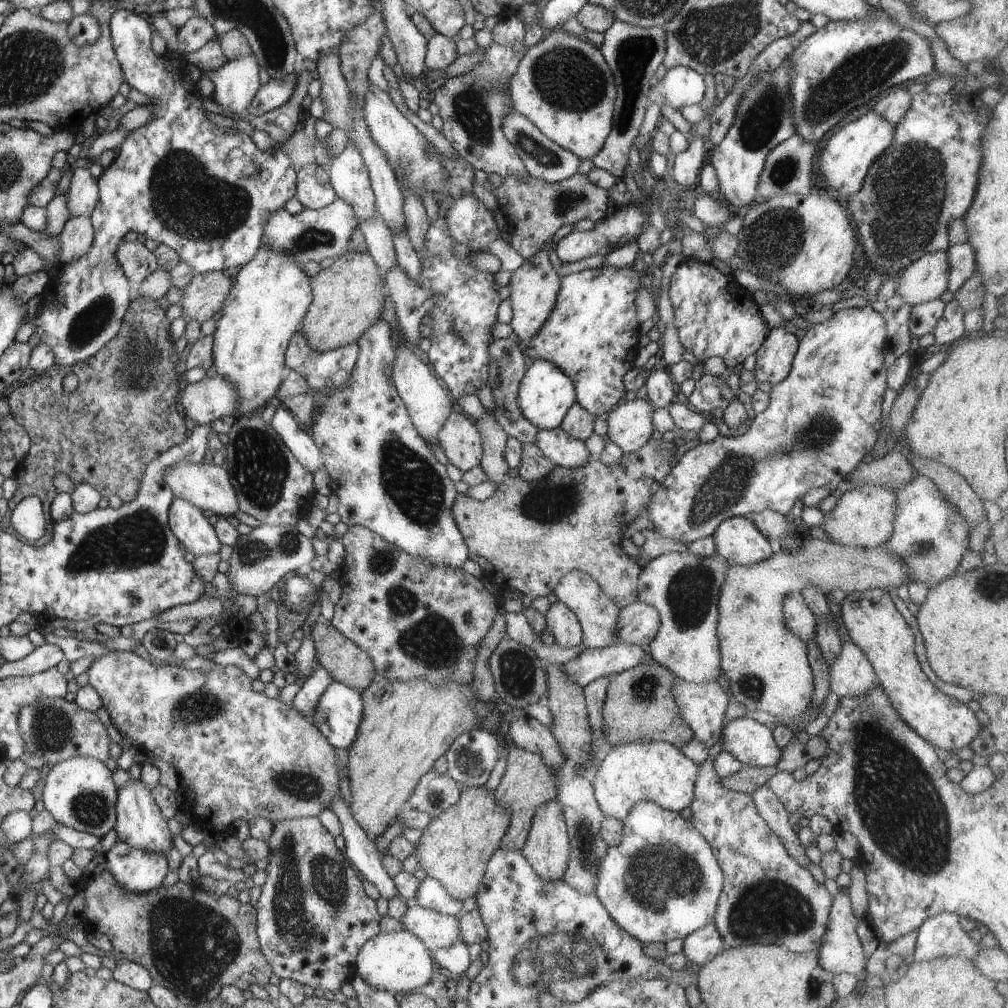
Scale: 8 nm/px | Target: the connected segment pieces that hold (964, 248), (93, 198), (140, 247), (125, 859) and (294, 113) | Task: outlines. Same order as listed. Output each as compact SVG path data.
M968 241L962 245L949 246L947 290L955 293L974 273L977 272L973 245Z
M88 168L74 170L65 197L70 217L82 216L90 219L99 197L97 178L92 176Z
M137 239L134 242L123 242L119 246L118 261L127 279L134 284L140 284L158 268L152 251Z
M120 840L115 842L104 857L105 870L115 876L115 880L125 891L130 890L134 894L147 893L157 889L162 885L162 880L168 873L168 855L161 855L155 851L141 851Z
M298 88L294 98L291 98L284 106L268 111L259 117L248 116L247 121L253 127L268 133L274 142L284 142L303 120L302 107L300 107L302 100L304 100L304 92L300 92Z

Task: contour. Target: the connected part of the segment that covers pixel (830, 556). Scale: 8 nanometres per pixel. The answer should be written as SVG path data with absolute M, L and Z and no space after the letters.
M803 539L793 551L775 549L773 555L749 565L732 565L727 568L718 601L719 619L717 635L721 654L721 669L730 680L731 694L748 711L763 710L776 717L790 719L800 716L810 704L814 690L813 670L808 660L807 644L802 642L788 627L783 613L783 600L788 595L800 594L807 582L817 582L827 591L842 590L851 593L868 589L898 588L908 584L905 567L899 559L882 547L845 547L832 540Z

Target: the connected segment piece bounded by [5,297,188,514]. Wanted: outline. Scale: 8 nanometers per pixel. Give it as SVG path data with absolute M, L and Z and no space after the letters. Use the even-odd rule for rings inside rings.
M137 297L131 302L126 316L123 318L119 333L94 357L69 367L52 365L46 372L28 380L27 384L15 388L5 399L10 407L10 414L18 424L24 426L31 438L29 453L24 460L18 462L16 474L17 489L12 498L8 499L7 509L12 512L14 507L26 497L37 496L48 514L52 502L52 478L56 474L66 474L75 485L86 483L98 489L102 496L116 494L123 503L132 502L137 495L143 479L142 474L148 464L156 457L166 453L173 446L186 441L186 420L178 412L180 386L176 378L176 362L174 344L168 336L170 322L165 315L165 301ZM68 374L76 374L79 378L78 387L74 392L66 392L62 380Z

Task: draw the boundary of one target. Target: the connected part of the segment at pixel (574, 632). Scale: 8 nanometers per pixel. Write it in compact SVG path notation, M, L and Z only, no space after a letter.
M551 604L546 612L545 628L562 648L578 647L583 642L583 630L577 616L565 604Z

